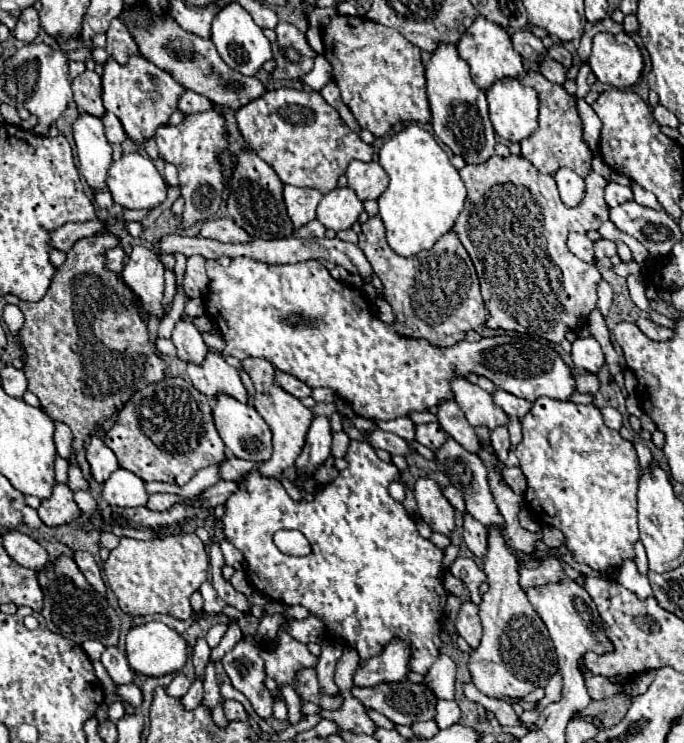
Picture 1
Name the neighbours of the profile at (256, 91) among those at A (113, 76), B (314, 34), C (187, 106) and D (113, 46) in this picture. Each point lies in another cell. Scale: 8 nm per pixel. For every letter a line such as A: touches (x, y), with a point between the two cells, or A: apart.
A: touches (164, 69)
B: apart
C: touches (200, 94)
D: touches (130, 34)

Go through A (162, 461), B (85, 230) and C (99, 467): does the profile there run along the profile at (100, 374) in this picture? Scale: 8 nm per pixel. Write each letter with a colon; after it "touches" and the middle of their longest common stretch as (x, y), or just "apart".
A: touches (137, 390)
B: touches (79, 239)
C: touches (91, 434)

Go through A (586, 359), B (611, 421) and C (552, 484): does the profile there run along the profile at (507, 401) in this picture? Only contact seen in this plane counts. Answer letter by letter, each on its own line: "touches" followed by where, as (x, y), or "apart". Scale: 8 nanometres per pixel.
A: apart
B: apart
C: touches (528, 411)

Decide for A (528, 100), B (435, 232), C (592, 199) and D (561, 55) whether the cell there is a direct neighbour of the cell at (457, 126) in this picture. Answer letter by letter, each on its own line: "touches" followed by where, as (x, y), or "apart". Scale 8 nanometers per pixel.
A: touches (489, 116)
B: touches (442, 145)
C: touches (480, 163)
D: apart

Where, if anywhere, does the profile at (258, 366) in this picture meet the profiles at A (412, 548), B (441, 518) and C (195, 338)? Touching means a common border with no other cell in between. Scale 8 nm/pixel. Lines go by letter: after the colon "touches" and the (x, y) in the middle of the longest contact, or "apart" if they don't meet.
A: touches (265, 476)
B: apart
C: apart

